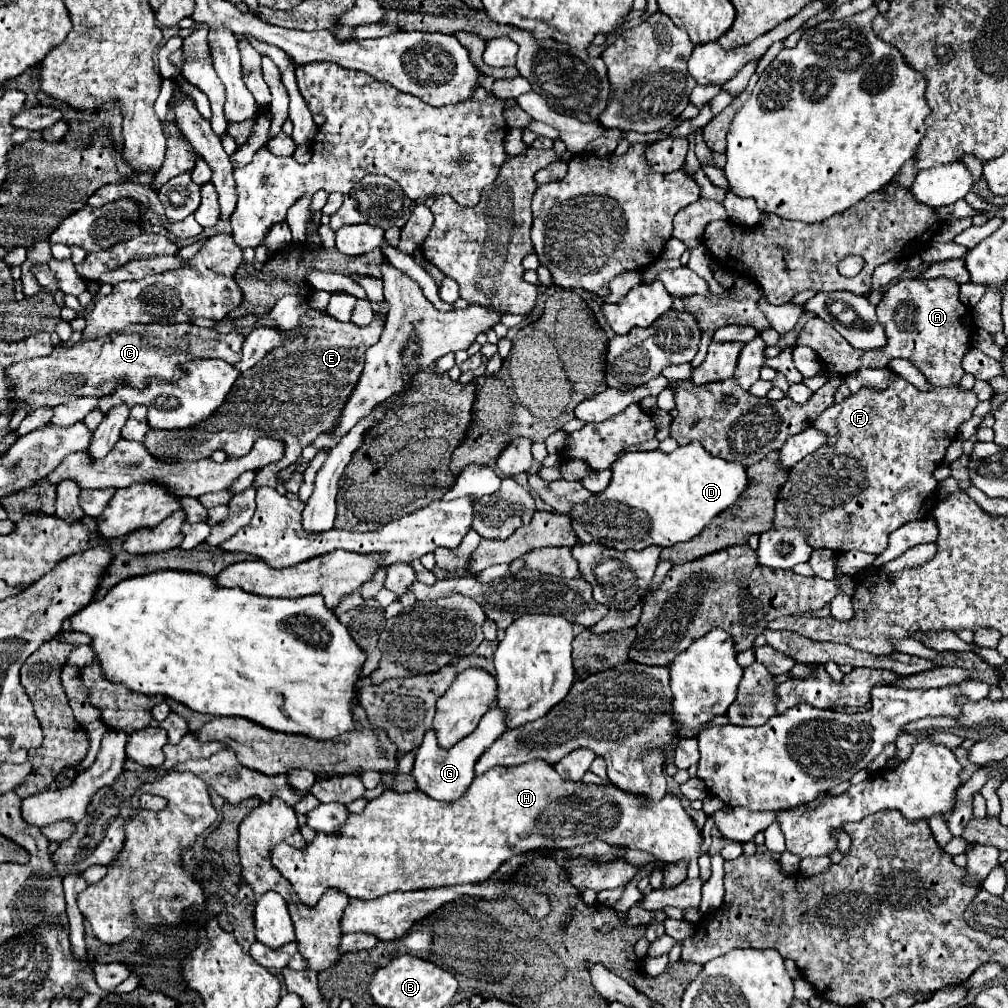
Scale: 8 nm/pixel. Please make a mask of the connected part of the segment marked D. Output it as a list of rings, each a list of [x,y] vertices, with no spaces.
[[[689,443],[675,449],[675,453],[655,451],[633,451],[625,453],[613,465],[613,477],[605,491],[589,497],[585,503],[571,509],[573,531],[583,543],[599,543],[613,549],[635,549],[641,551],[649,545],[671,547],[679,541],[689,541],[709,525],[713,517],[737,503],[737,497],[747,485],[745,467],[729,463],[721,457],[713,457],[701,443]]]

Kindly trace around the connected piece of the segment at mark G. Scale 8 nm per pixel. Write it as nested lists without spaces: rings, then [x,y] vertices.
[[[499,705],[491,707],[491,709],[481,717],[477,729],[475,729],[469,737],[457,741],[457,745],[453,745],[453,747],[449,747],[449,749],[441,749],[441,747],[437,745],[435,733],[433,733],[433,731],[427,731],[427,733],[425,733],[425,739],[423,739],[423,743],[421,743],[421,747],[417,749],[417,759],[415,759],[415,765],[413,765],[413,771],[411,771],[411,775],[413,775],[415,783],[417,783],[417,789],[421,789],[421,791],[427,793],[429,797],[441,799],[441,801],[455,801],[455,799],[459,799],[459,797],[469,789],[469,785],[471,785],[471,781],[473,781],[473,777],[475,777],[475,775],[473,775],[473,765],[477,763],[477,759],[479,759],[505,731],[507,731],[507,727],[505,727],[505,711],[503,711]]]

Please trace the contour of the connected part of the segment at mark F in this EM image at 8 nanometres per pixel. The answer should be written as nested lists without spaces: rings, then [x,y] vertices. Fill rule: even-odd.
[[[891,371],[887,389],[877,391],[873,387],[863,387],[857,393],[851,393],[845,401],[831,405],[813,423],[829,435],[829,443],[791,469],[775,505],[773,527],[801,527],[809,533],[809,545],[817,549],[831,549],[835,553],[857,549],[881,555],[891,531],[921,519],[937,505],[939,497],[933,471],[943,463],[947,447],[957,439],[959,425],[973,417],[977,403],[975,391],[963,391],[959,385],[931,385],[929,391],[919,391]]]

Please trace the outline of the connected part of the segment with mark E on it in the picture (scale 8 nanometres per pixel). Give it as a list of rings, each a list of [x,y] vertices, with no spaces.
[[[309,309],[303,317],[309,329],[297,335],[291,343],[273,349],[253,369],[239,375],[233,385],[231,401],[239,405],[233,415],[237,417],[211,417],[189,433],[181,431],[155,431],[145,437],[147,451],[161,461],[197,461],[209,457],[215,449],[223,449],[229,457],[247,455],[257,437],[277,437],[285,441],[285,457],[275,465],[261,469],[255,477],[255,485],[277,485],[277,471],[297,461],[303,447],[307,447],[319,433],[333,429],[339,411],[353,391],[359,373],[363,369],[365,351],[379,341],[385,319],[373,317],[369,325],[355,325],[351,321],[341,323],[329,315]]]

